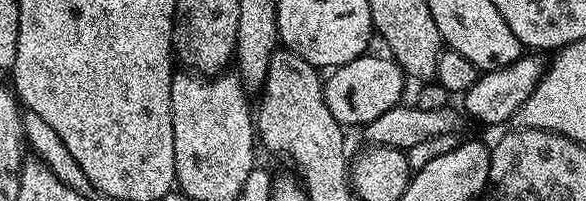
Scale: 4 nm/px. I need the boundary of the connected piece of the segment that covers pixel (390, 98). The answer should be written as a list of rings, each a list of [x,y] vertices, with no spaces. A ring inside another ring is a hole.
[[[366,54],[355,58],[343,66],[332,69],[324,77],[325,105],[343,126],[370,124],[375,122],[375,118],[379,118],[379,114],[387,114],[387,110],[398,107],[402,103],[401,95],[405,92],[405,84],[407,85],[405,73],[397,67],[392,59],[386,58],[384,55],[382,55],[383,57],[373,55]]]

